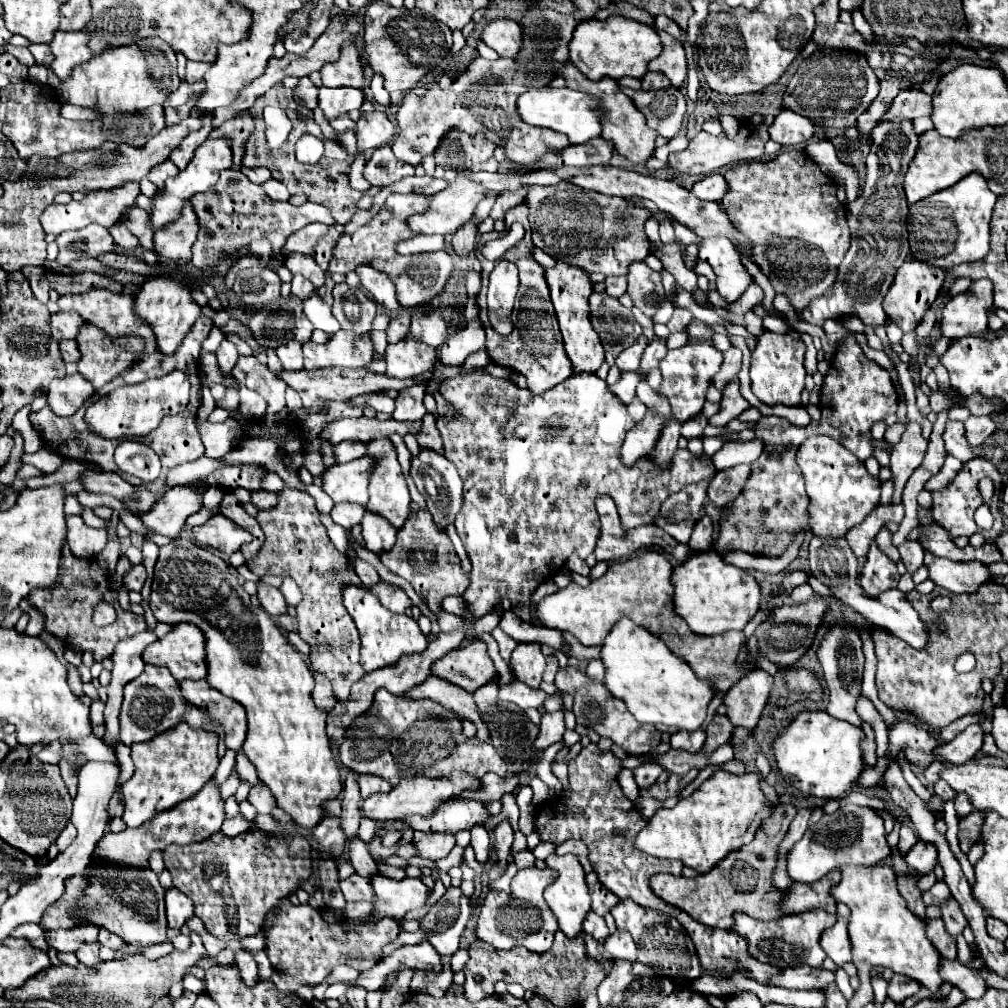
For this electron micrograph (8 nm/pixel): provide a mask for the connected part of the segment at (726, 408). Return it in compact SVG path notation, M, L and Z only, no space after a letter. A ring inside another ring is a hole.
M735 377L727 384L722 391L721 412L715 414L713 418L709 418L711 426L725 426L727 422L737 418L741 412L750 407L740 394L739 378Z

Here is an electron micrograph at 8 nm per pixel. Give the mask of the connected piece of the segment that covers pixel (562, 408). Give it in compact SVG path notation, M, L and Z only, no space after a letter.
M475 370L475 372L467 374L467 376L459 376L457 374L457 376L445 378L439 384L439 392L445 396L445 400L451 402L451 406L455 410L453 418L439 418L437 420L437 428L439 428L439 432L443 436L445 456L457 466L459 476L463 480L463 504L461 504L461 510L459 510L459 514L455 518L455 528L457 528L457 532L459 532L459 536L463 540L463 546L465 546L469 558L471 558L471 564L473 564L471 584L465 590L465 601L469 604L471 612L462 616L467 625L473 625L479 619L479 616L487 614L495 606L495 602L499 602L503 598L511 600L511 610L515 614L519 614L525 622L535 624L533 606L531 606L531 594L535 592L535 588L541 582L545 582L549 576L553 576L553 568L561 568L571 552L577 552L581 558L587 558L593 552L593 548L595 548L595 542L597 542L597 536L599 536L599 516L597 516L597 510L595 510L595 498L597 496L609 494L615 500L615 504L617 504L623 528L631 530L631 528L637 528L637 526L643 526L643 524L655 524L655 518L657 518L657 514L661 510L661 504L665 502L665 498L669 498L669 494L675 494L677 490L683 490L689 484L695 484L695 482L701 482L701 480L709 480L709 478L715 476L715 466L713 466L711 458L705 452L701 456L695 456L687 448L677 448L675 450L673 462L669 462L669 468L657 466L657 462L653 462L653 456L641 458L641 462L635 462L633 466L621 466L621 458L617 458L617 450L621 450L621 442L625 440L625 434L629 432L629 426L635 426L635 422L629 416L627 406L609 390L607 382L601 380L597 374L589 374L589 376L587 374L573 374L565 382L561 382L561 386L555 386L555 388L551 388L549 392L545 392L541 396L535 396L528 389L515 386L509 379L495 378L482 370Z

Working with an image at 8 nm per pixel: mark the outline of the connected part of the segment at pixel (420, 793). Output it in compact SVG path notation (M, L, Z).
M455 772L449 778L425 778L423 774L417 774L411 780L401 780L395 788L391 788L389 794L371 794L363 800L363 814L371 820L399 820L409 814L433 814L445 800L449 800L455 794L461 794L467 788L479 788L479 778L467 776L463 772Z

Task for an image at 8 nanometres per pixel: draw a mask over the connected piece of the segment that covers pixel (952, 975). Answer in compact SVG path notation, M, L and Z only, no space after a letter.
M941 958L941 978L965 992L965 998L981 998L987 990L985 980L977 970L967 968L959 960Z

